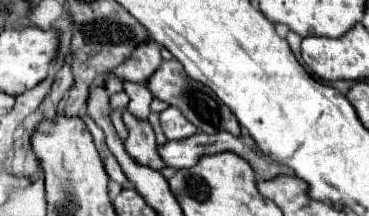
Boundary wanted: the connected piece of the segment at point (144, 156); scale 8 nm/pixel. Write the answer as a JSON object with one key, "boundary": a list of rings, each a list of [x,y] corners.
{"boundary":[[[123,111],[123,121],[129,127],[129,137],[125,139],[127,155],[131,155],[131,159],[135,159],[135,163],[151,167],[151,169],[155,169],[159,173],[163,169],[167,169],[167,165],[163,165],[163,159],[157,153],[155,133],[153,133],[151,125],[131,117],[129,111]]]}

